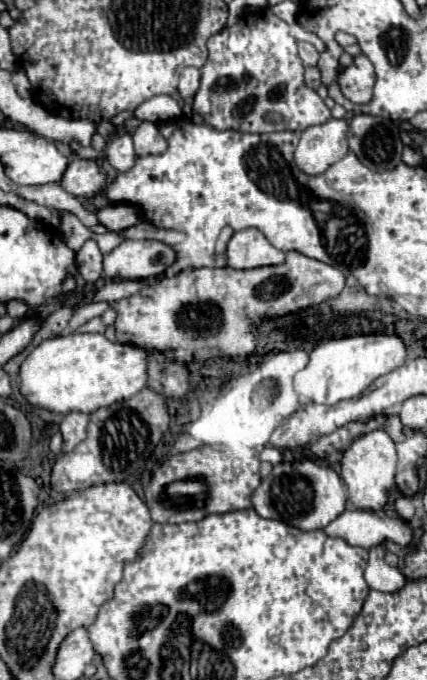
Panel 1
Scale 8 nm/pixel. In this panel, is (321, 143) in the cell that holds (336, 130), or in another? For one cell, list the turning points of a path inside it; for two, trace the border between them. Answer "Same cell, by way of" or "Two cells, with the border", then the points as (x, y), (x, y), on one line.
Same cell, by way of (328, 138)

